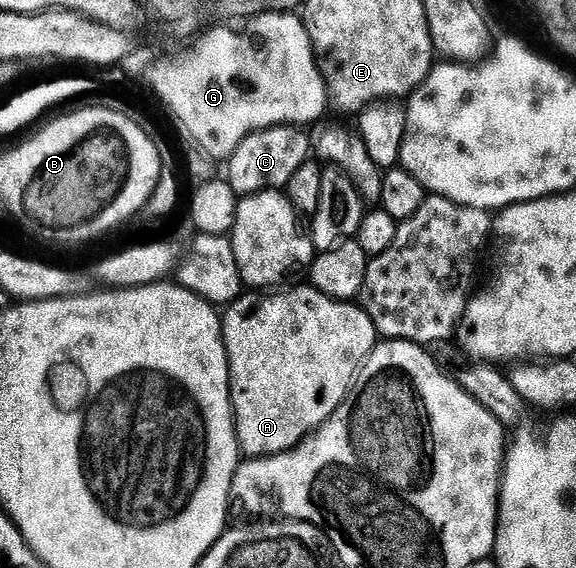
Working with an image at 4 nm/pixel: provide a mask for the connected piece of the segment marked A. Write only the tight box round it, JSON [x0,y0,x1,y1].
[221,287,377,459]

